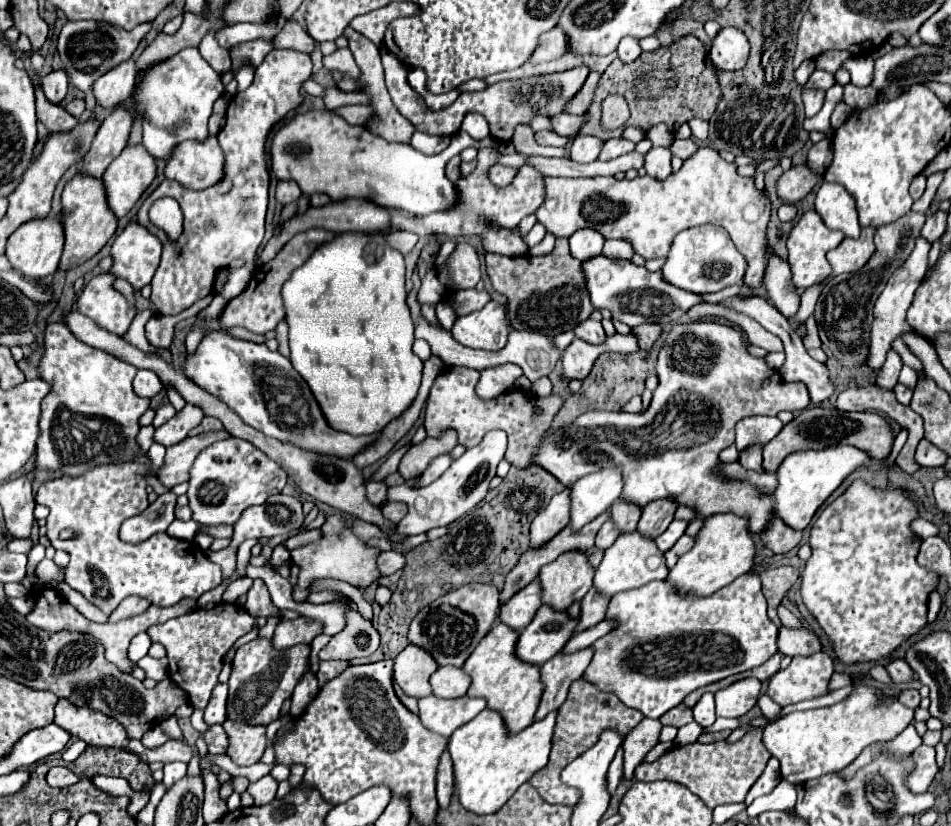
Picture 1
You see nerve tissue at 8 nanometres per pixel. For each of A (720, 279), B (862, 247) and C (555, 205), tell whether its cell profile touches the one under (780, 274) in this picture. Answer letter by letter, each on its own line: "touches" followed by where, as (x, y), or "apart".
A: apart
B: apart
C: touches (765, 266)

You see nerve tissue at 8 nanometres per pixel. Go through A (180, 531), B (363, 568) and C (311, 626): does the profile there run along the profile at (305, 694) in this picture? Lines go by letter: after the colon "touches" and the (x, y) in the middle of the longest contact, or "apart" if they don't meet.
A: apart
B: apart
C: apart

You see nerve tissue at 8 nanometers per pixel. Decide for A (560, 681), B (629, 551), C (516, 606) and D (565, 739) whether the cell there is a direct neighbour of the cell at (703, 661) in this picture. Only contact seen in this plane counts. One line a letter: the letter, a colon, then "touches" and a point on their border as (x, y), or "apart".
A: touches (589, 662)
B: touches (636, 587)
C: apart
D: touches (615, 695)

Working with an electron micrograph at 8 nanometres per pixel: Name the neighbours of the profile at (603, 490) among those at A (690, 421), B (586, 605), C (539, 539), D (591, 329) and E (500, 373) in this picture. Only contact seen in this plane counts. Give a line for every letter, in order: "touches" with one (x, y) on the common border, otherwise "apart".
A: touches (601, 470)
B: apart
C: touches (569, 506)
D: apart
E: apart

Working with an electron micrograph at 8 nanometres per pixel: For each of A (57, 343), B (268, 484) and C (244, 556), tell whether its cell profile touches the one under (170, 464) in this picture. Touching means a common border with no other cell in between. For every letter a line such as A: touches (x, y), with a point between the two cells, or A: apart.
A: touches (161, 482)
B: touches (199, 453)
C: apart

